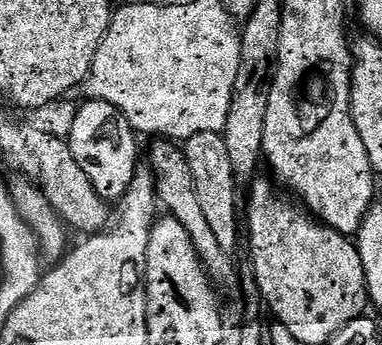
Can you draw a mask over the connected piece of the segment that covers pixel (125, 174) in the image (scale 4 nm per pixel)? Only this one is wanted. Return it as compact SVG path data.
M88 100L82 102L77 109L73 115L73 124L69 127L69 135L67 134L71 153L75 153L79 169L87 173L95 193L99 193L101 199L120 201L128 193L139 164L138 136L128 123L127 117L115 105L108 104L105 100Z

